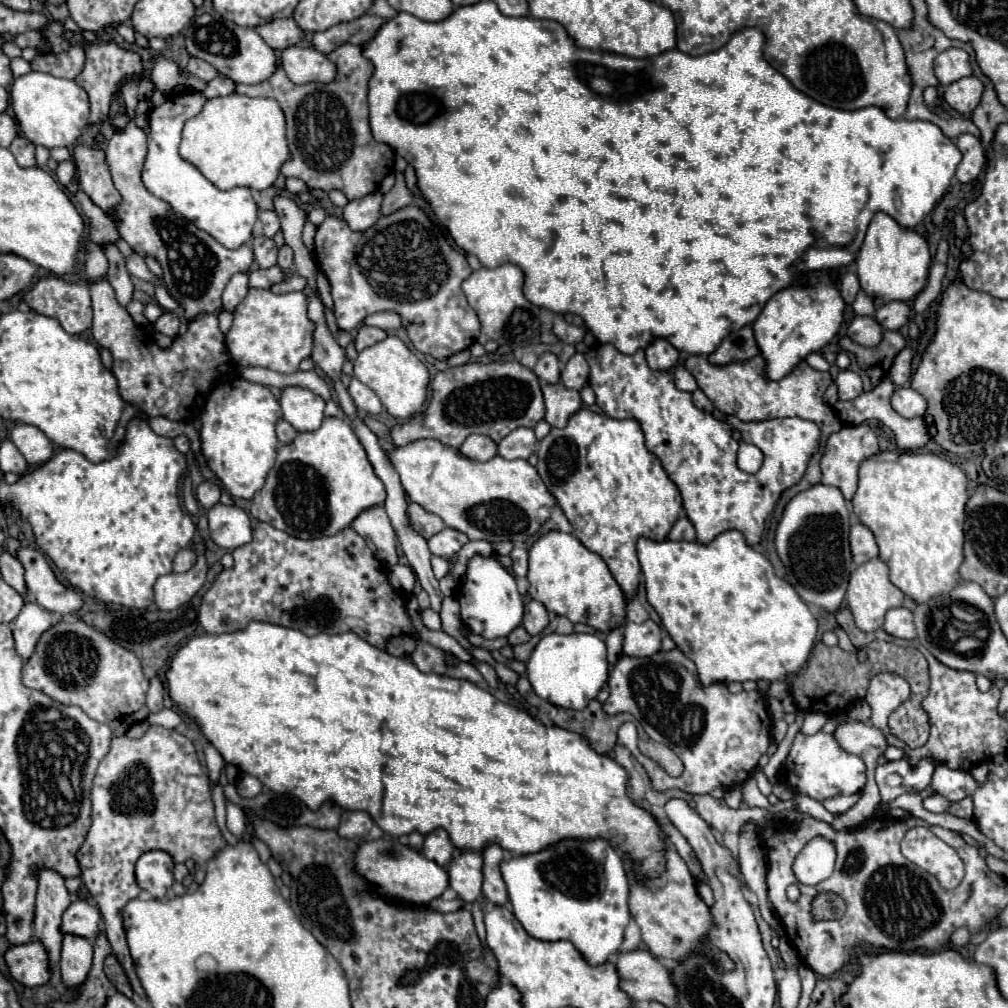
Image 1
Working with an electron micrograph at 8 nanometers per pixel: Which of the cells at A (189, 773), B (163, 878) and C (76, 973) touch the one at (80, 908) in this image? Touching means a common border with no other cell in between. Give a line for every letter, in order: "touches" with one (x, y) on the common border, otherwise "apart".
A: touches (99, 911)
B: apart
C: touches (78, 936)

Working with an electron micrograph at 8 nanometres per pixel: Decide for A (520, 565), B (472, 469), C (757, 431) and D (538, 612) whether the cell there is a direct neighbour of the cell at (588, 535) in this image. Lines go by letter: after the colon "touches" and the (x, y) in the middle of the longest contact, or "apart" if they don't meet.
A: apart
B: touches (546, 487)
C: touches (650, 452)
D: apart

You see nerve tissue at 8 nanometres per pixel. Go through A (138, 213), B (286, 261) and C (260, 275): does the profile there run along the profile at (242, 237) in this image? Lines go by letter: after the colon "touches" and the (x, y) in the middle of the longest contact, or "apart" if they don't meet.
A: touches (172, 207)
B: apart
C: apart

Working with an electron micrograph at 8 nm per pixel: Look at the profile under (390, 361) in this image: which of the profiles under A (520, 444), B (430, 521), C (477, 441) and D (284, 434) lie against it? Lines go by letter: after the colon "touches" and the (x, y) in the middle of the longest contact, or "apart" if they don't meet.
A: apart
B: apart
C: apart
D: apart

